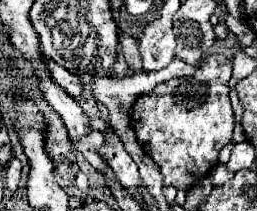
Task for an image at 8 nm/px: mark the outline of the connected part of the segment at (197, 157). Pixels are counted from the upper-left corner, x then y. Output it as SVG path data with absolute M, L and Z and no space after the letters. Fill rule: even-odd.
M208 55L200 69L192 77L180 77L174 81L166 81L162 85L156 85L152 91L138 97L138 101L132 107L132 125L136 131L136 139L142 145L144 153L154 159L154 163L160 167L164 187L172 185L178 191L190 191L190 187L202 179L206 179L216 167L218 167L218 153L224 145L232 141L234 131L234 113L230 105L230 89L228 81L232 77L230 59L226 55Z

